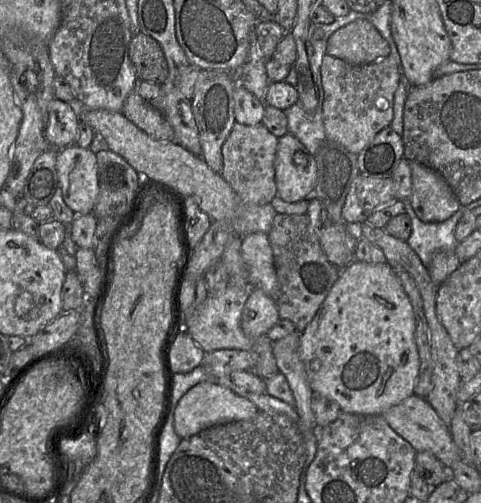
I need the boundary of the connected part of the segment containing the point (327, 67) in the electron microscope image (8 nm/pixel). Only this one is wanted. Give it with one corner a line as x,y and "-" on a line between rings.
325,54
320,68
324,89
323,123
325,137
343,146
349,152
358,153
369,144
383,128
390,126
393,120
394,94
401,81
401,66
388,56
365,65
353,65
342,59

